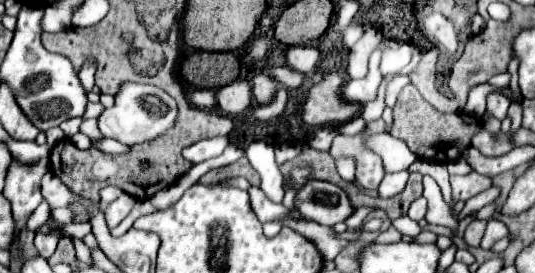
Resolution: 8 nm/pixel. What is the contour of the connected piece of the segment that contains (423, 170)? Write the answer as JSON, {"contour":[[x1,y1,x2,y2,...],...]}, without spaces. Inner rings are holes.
{"contour":[[417,159,409,168,410,173,419,172,422,175,431,175,431,177,440,186,442,196,448,207,450,207,450,212,452,212,452,206,454,201,452,198,452,188,449,180,449,172,447,170,446,162,438,162,434,159]]}

